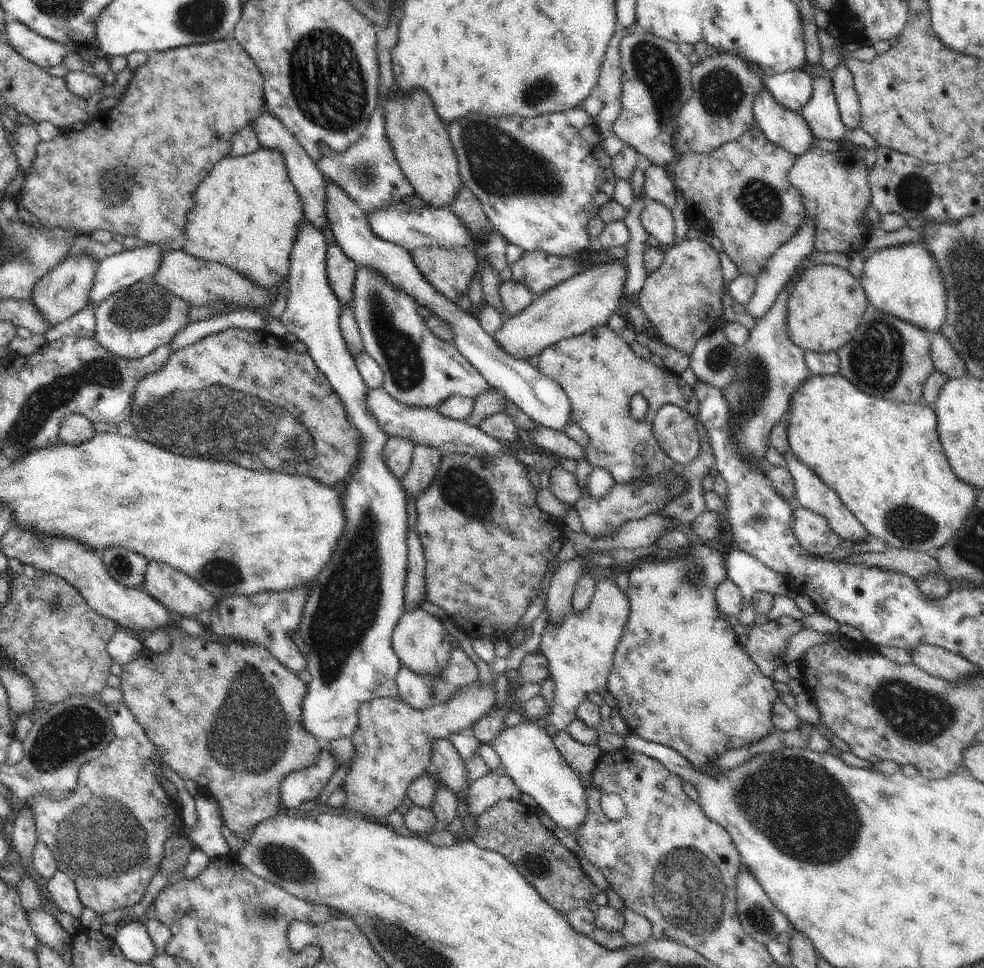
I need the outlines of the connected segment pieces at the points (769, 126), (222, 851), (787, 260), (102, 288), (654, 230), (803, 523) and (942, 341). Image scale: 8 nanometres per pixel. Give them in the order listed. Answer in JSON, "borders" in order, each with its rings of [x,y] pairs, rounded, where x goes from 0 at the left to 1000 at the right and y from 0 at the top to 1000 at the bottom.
{"borders":[[[[776,91],[765,107],[767,130],[778,143],[809,163],[825,154],[826,138],[818,122],[791,107]]],[[[200,820],[198,823],[198,836],[200,848],[195,857],[187,853],[187,863],[196,870],[199,877],[207,879],[213,886],[231,883],[234,880],[233,874],[226,864],[225,855],[227,843],[221,826],[207,820]]],[[[819,223],[814,237],[785,263],[775,280],[768,286],[766,306],[756,314],[756,322],[768,331],[783,320],[809,276],[828,257],[826,227]]],[[[144,252],[133,259],[124,259],[107,267],[97,281],[90,304],[90,314],[100,316],[120,300],[134,295],[144,288],[154,288],[162,280],[168,256]]],[[[659,206],[651,221],[651,230],[672,254],[677,255],[686,248],[686,227],[682,217],[672,209]]],[[[817,524],[807,525],[804,546],[811,560],[825,573],[846,572],[857,560],[846,550],[837,533]]],[[[955,342],[947,346],[946,369],[950,382],[960,386],[963,392],[973,392],[983,386],[975,366]]]]}

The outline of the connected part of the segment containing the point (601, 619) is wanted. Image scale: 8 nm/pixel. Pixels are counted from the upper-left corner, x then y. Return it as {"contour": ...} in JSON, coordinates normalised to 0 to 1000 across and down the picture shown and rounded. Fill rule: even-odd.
{"contour":[[[610,599],[600,625],[592,632],[579,635],[569,646],[557,643],[547,674],[555,678],[559,698],[564,702],[560,733],[552,745],[561,762],[586,742],[585,730],[597,721],[597,717],[606,715],[607,711],[614,710],[618,705],[625,671],[639,632],[636,612],[631,612],[624,599]]]}

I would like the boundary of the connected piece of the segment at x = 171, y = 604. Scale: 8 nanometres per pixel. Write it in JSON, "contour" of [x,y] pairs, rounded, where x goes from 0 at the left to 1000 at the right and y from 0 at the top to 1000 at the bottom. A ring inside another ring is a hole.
{"contour":[[[161,580],[149,583],[144,608],[180,638],[199,638],[207,630],[216,631],[222,622],[218,615],[205,607],[194,595]]]}

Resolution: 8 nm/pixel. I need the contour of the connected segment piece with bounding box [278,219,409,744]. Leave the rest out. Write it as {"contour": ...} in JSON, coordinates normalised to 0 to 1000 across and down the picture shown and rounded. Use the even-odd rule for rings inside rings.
{"contour":[[[308,226],[306,239],[296,260],[296,274],[291,287],[291,295],[295,303],[292,304],[289,322],[283,329],[291,337],[292,343],[297,343],[302,347],[302,351],[311,355],[312,364],[348,412],[353,431],[364,442],[369,452],[367,473],[355,492],[356,500],[353,502],[352,514],[348,520],[351,531],[349,551],[343,555],[335,579],[315,605],[314,617],[303,649],[304,656],[315,667],[312,692],[317,697],[308,723],[306,751],[330,769],[342,762],[357,761],[362,756],[367,726],[386,719],[407,722],[401,700],[409,686],[399,671],[398,659],[402,646],[413,632],[411,619],[416,582],[413,508],[409,504],[408,497],[397,489],[387,470],[395,450],[386,442],[371,418],[374,401],[347,344],[345,336],[347,314],[336,299],[331,281],[332,255],[326,238]]]}

